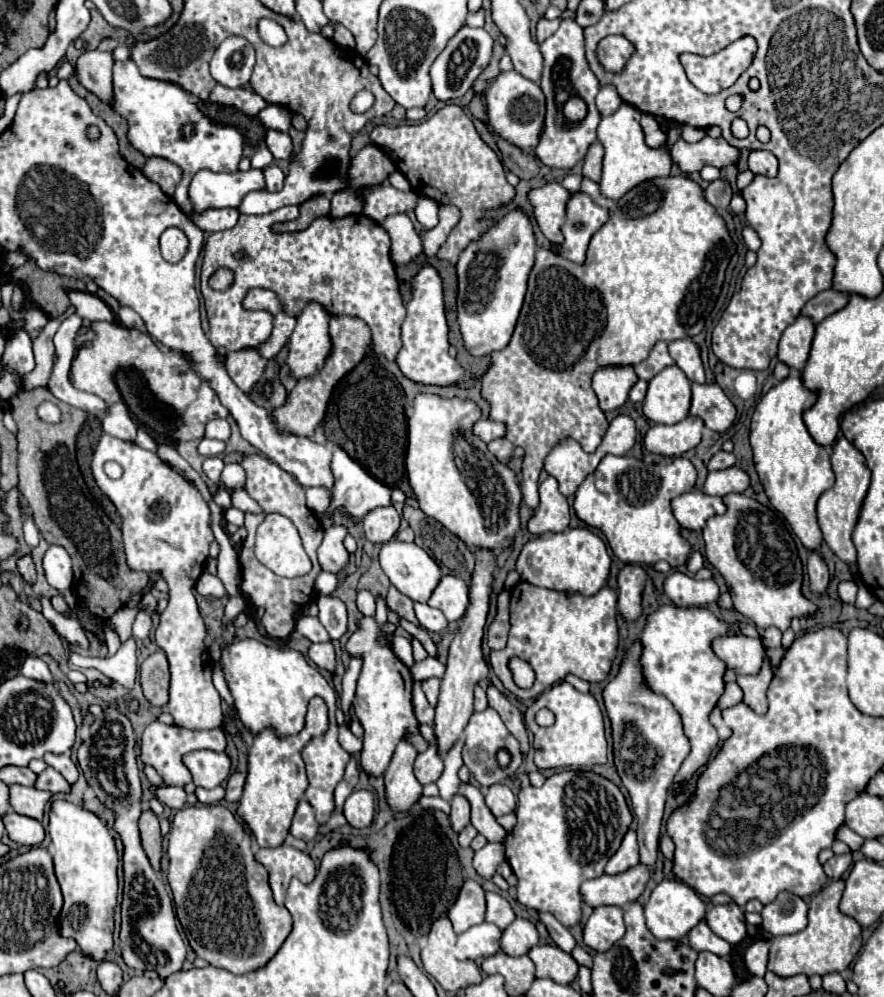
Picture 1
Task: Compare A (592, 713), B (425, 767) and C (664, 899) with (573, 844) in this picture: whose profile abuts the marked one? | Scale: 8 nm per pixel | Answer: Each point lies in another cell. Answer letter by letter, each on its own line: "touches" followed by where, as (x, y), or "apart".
A: touches (570, 769)
B: apart
C: apart

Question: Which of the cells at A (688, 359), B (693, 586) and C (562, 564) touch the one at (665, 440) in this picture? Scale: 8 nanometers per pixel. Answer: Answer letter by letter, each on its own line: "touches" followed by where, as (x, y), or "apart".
A: apart
B: apart
C: apart

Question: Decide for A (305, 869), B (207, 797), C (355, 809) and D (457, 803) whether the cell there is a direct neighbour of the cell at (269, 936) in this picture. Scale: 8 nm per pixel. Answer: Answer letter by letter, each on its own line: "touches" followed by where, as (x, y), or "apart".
A: touches (267, 880)
B: touches (208, 804)
C: apart
D: apart

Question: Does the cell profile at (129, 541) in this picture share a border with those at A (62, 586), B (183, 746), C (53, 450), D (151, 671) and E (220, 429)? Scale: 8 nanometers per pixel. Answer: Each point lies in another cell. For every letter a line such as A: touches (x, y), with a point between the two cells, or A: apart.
A: apart
B: touches (196, 729)
C: touches (125, 554)
D: touches (169, 673)
E: apart

